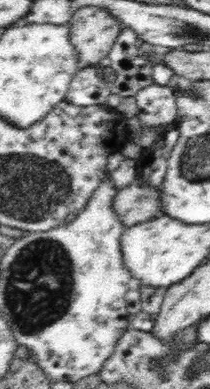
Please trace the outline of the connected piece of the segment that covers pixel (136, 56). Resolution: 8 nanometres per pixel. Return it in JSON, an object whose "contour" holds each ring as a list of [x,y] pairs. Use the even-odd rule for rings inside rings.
{"contour":[[[125,28],[118,35],[110,52],[98,64],[81,69],[71,80],[65,101],[76,107],[105,104],[108,96],[117,94],[126,98],[136,96],[144,87],[154,84],[153,66],[149,56],[156,48],[152,44],[143,42],[131,29]]]}

